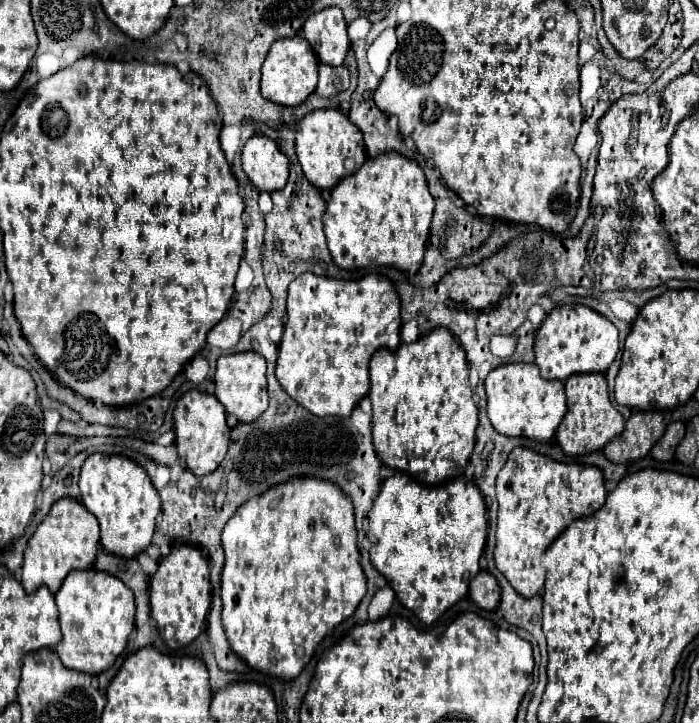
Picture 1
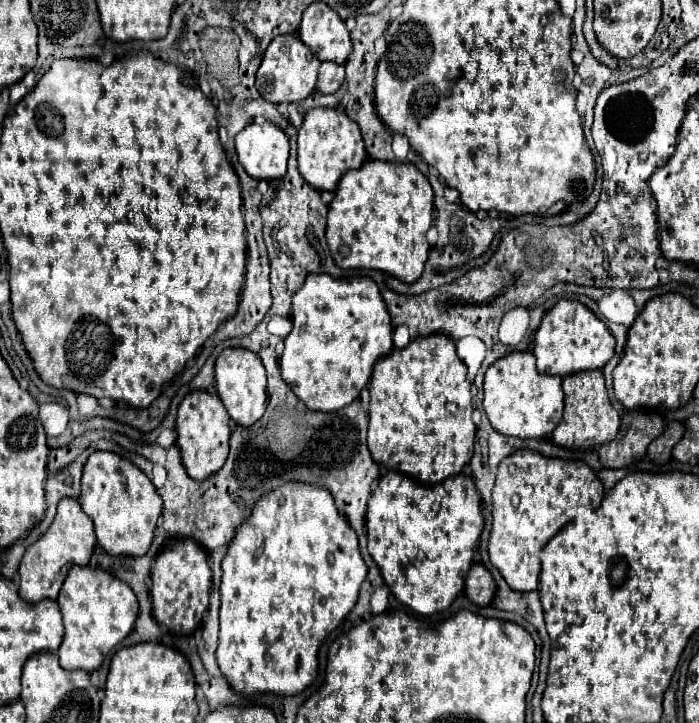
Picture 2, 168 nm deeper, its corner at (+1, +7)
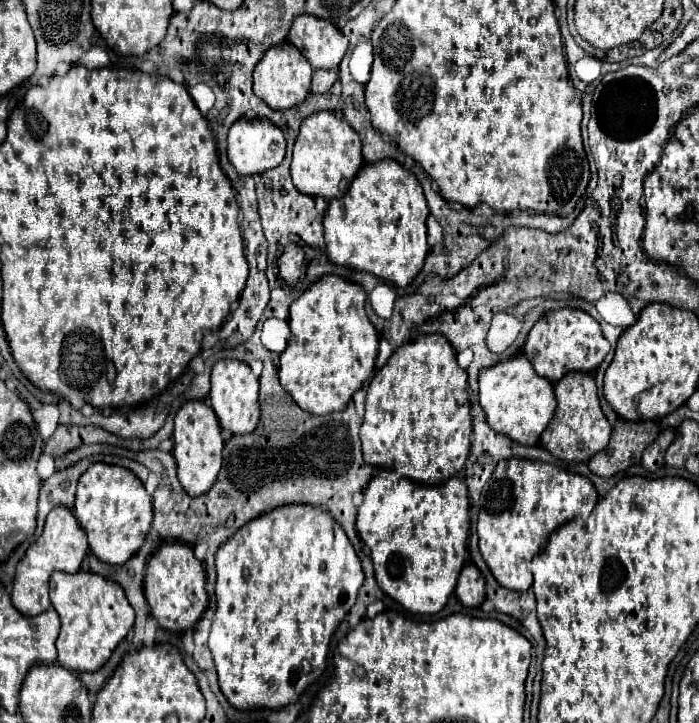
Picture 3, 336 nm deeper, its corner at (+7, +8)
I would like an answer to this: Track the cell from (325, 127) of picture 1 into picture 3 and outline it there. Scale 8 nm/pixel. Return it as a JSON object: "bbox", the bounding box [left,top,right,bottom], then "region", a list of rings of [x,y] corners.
{"bbox":[291,112,363,200],"region":[[[315,112],[303,120],[299,136],[293,146],[293,162],[291,162],[291,178],[301,194],[309,194],[313,198],[321,196],[325,200],[341,198],[341,194],[349,190],[349,182],[353,182],[361,166],[363,166],[361,138],[343,120],[341,114]]]}

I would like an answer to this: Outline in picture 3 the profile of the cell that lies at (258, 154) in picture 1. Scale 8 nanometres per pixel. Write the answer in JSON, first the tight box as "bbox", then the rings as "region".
{"bbox":[227,118,285,176],"region":[[[239,118],[229,128],[229,140],[227,140],[227,156],[235,170],[243,176],[247,174],[261,174],[265,170],[271,170],[279,166],[279,162],[285,156],[285,136],[283,132],[267,118]]]}

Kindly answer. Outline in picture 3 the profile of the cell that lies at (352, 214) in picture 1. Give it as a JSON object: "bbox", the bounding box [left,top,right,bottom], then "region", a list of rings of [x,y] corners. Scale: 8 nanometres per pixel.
{"bbox":[323,160,429,288],"region":[[[381,160],[375,164],[365,164],[355,176],[351,188],[345,192],[345,196],[335,198],[327,204],[327,212],[323,218],[327,256],[333,264],[355,268],[361,272],[371,272],[377,278],[391,280],[393,284],[405,288],[421,272],[425,256],[429,252],[427,230],[425,230],[427,216],[429,208],[419,180],[411,172],[407,172],[397,160]]]}

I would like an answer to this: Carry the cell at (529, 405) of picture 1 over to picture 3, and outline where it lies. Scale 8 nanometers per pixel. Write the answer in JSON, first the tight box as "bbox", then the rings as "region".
{"bbox":[479,354,555,446],"region":[[[517,354],[505,362],[481,370],[479,404],[493,430],[513,438],[523,446],[539,444],[541,432],[547,428],[555,414],[553,384],[547,378],[537,376],[531,362],[523,354]]]}

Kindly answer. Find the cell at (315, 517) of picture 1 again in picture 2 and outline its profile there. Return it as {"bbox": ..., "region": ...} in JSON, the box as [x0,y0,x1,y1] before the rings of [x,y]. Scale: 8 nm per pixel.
{"bbox":[217,481,367,695],"region":[[[289,481],[263,495],[247,523],[239,525],[223,559],[219,647],[217,663],[229,685],[245,695],[301,693],[317,675],[317,651],[321,641],[353,609],[367,565],[359,553],[353,527],[339,515],[331,493],[325,487]]]}

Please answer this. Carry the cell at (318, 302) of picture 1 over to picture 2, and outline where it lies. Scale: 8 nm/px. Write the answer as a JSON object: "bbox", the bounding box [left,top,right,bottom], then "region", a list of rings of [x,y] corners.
{"bbox":[279,273,393,411],"region":[[[309,273],[305,277],[303,287],[299,287],[299,291],[295,291],[293,295],[291,321],[293,329],[285,337],[285,351],[279,359],[279,367],[283,381],[311,411],[339,411],[347,407],[351,401],[359,397],[361,389],[369,383],[375,361],[393,351],[391,315],[387,311],[377,283],[369,277],[337,279],[325,273]]]}

